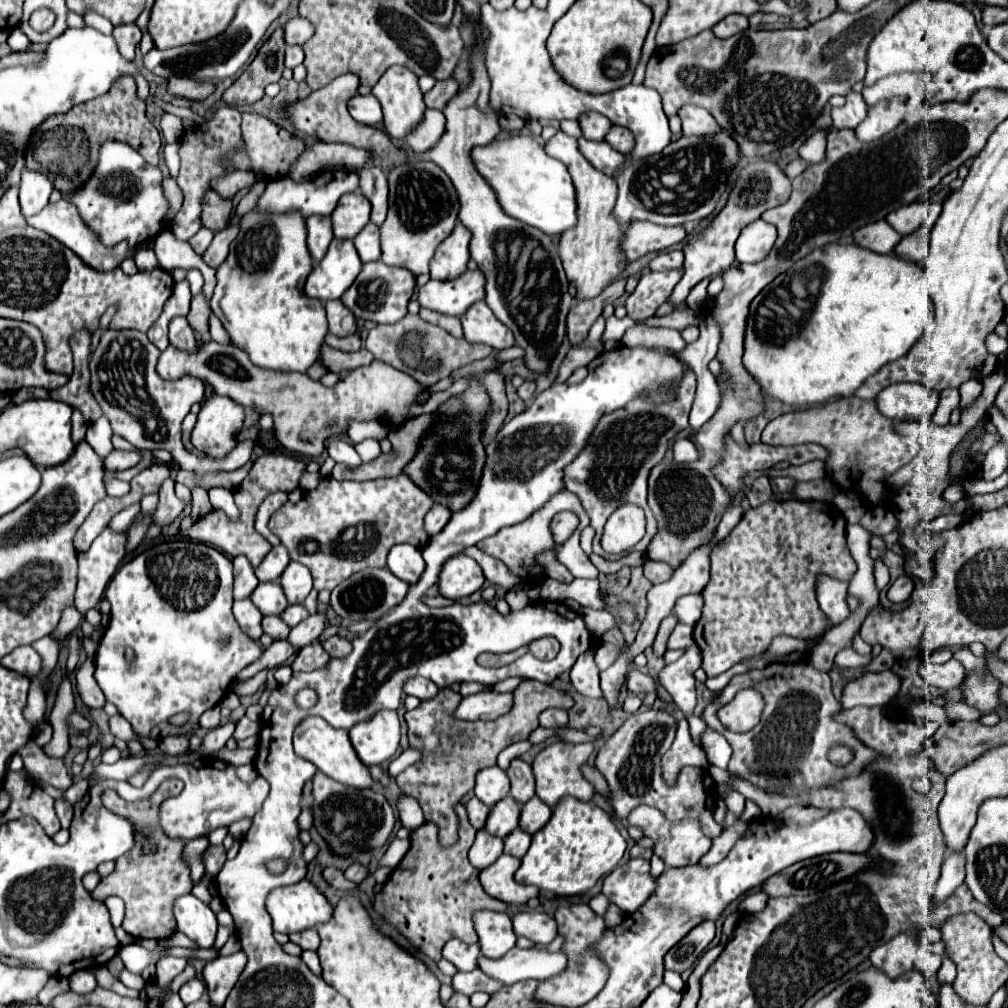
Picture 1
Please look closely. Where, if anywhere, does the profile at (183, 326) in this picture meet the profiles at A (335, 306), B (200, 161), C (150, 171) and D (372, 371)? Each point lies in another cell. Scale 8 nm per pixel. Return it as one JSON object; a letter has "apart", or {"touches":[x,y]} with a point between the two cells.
{"A":"apart","B":"apart","C":"apart","D":{"touches":[183,349]}}

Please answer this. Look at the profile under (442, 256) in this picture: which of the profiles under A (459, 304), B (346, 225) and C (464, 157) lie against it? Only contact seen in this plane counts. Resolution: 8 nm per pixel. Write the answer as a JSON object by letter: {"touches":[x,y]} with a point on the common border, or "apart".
{"A":{"touches":[449,279]},"B":"apart","C":{"touches":[470,238]}}

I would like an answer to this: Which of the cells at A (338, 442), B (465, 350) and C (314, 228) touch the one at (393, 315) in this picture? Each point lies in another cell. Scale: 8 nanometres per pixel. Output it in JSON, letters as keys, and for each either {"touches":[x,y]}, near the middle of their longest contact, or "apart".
{"A":"apart","B":{"touches":[390,323]},"C":"apart"}

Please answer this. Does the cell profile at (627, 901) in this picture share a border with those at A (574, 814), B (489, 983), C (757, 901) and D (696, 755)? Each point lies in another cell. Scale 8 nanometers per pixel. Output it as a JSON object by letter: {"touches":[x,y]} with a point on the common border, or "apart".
{"A":{"touches":[611,871]},"B":"apart","C":"apart","D":"apart"}

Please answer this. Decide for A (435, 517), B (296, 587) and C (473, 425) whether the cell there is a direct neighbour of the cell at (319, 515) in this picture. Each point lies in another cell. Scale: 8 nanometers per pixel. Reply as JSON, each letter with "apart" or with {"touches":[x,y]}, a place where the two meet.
{"A":{"touches":[423,522]},"B":{"touches":[306,567]},"C":{"touches":[417,487]}}

